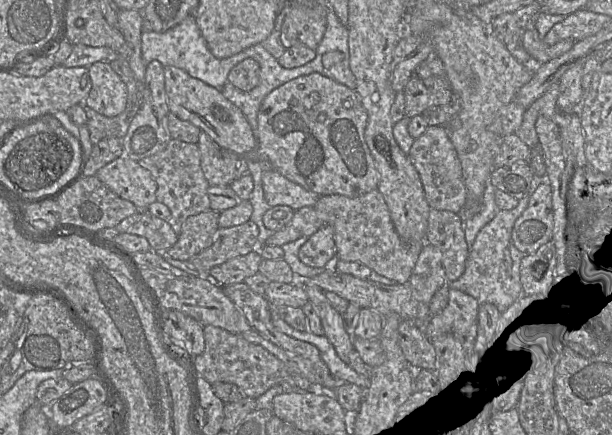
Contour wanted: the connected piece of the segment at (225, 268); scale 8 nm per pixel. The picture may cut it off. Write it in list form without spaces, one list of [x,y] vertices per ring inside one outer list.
[[[255,250],[217,265],[209,273],[222,285],[238,284],[258,273],[261,261],[259,250]]]

